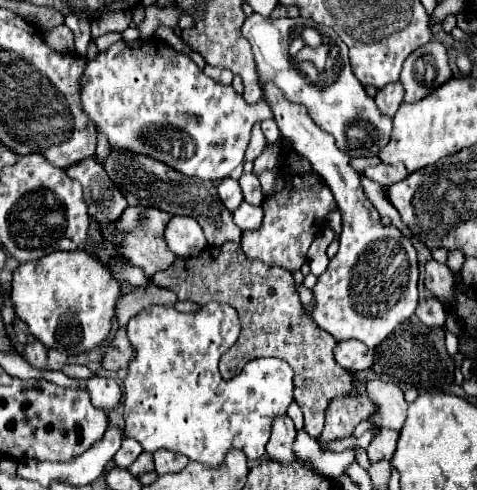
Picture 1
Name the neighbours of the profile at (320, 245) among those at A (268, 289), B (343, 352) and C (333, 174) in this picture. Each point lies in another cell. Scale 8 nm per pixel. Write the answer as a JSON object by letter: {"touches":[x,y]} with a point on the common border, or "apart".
{"A":"apart","B":"apart","C":{"touches":[325,268]}}

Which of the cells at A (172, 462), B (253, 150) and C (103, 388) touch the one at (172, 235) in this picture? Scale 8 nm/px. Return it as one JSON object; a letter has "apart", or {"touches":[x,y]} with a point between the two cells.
{"A":"apart","B":"apart","C":"apart"}

